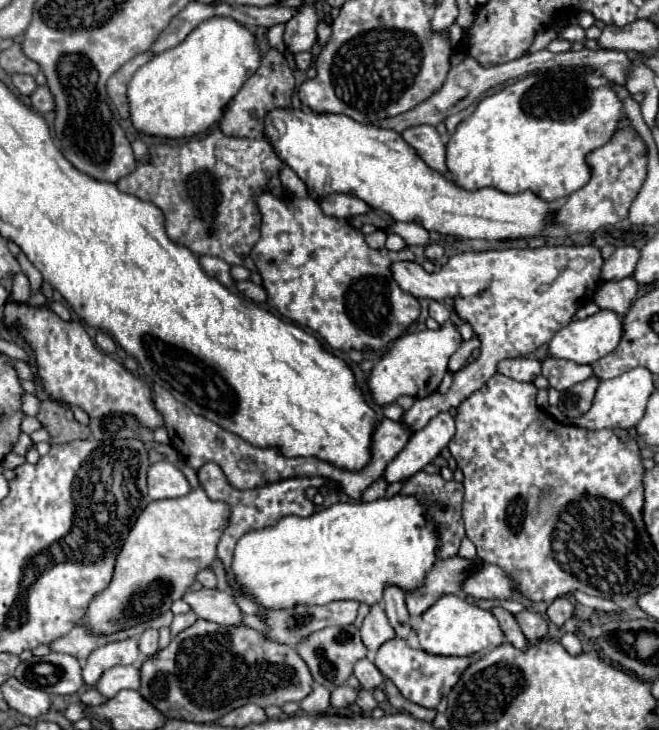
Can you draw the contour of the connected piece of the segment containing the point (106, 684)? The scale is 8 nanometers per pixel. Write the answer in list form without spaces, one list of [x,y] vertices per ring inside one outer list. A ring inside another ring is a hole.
[[[134,665],[112,667],[100,677],[100,681],[96,685],[96,689],[108,699],[114,697],[122,689],[138,689],[138,687],[140,687],[140,669],[138,669],[138,665],[136,667]]]

